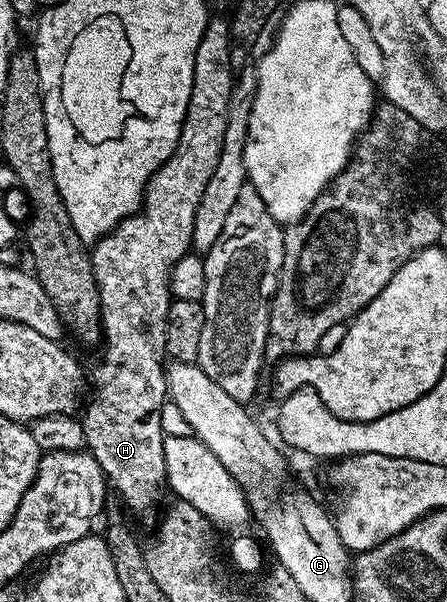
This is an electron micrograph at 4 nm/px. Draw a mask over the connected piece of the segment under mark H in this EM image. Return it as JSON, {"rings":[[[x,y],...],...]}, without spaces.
{"rings":[[[207,20],[206,30],[200,39],[200,47],[196,47],[196,63],[192,71],[192,95],[188,99],[188,111],[180,131],[178,146],[172,151],[172,155],[163,163],[156,172],[150,176],[149,183],[146,184],[146,191],[142,194],[142,207],[138,212],[130,217],[124,218],[105,237],[93,242],[90,262],[96,275],[96,283],[100,293],[100,307],[102,308],[102,336],[104,346],[106,345],[106,361],[102,361],[94,369],[94,393],[98,398],[90,401],[86,405],[86,414],[80,417],[83,435],[85,437],[85,448],[94,456],[96,463],[100,463],[102,474],[106,476],[107,482],[118,491],[119,495],[131,505],[138,513],[146,513],[158,501],[158,496],[162,493],[162,485],[167,484],[166,464],[164,463],[164,447],[162,446],[164,434],[161,429],[161,407],[168,401],[168,390],[166,385],[166,368],[162,363],[162,357],[167,356],[166,351],[166,316],[170,306],[172,296],[170,291],[170,273],[176,267],[177,261],[181,257],[191,252],[194,239],[193,227],[196,223],[196,207],[200,207],[200,195],[204,195],[204,187],[208,187],[208,179],[212,179],[212,171],[216,171],[216,163],[220,159],[220,147],[224,147],[224,131],[227,130],[229,121],[229,101],[232,99],[236,88],[236,78],[234,79],[234,57],[230,54],[232,50],[232,38],[230,35],[229,20],[214,21]]]}

